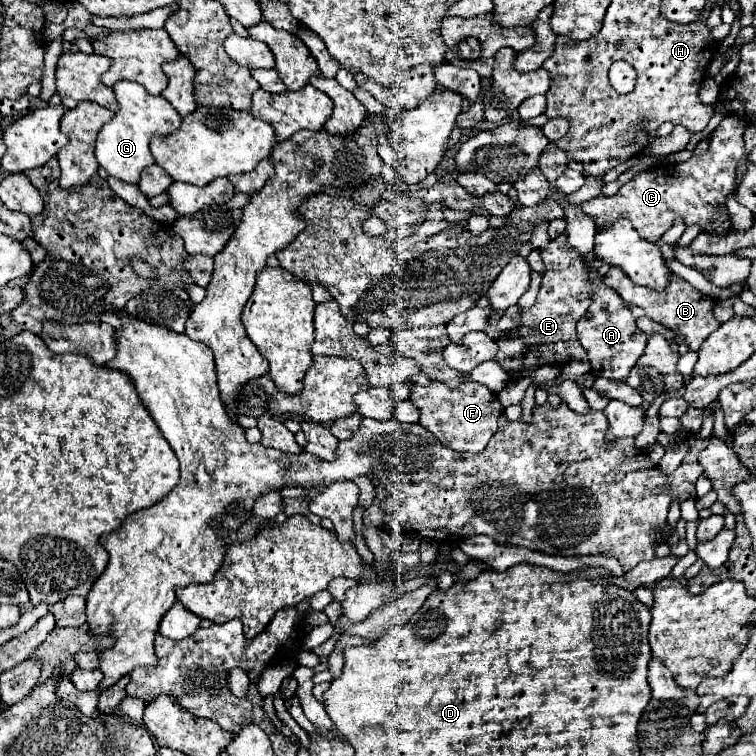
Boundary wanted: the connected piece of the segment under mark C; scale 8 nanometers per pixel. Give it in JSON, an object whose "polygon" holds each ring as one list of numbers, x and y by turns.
{"polygon":[[723,118,721,124,711,132,709,150,701,156,693,156,679,164,665,164,659,168,649,168,639,172,633,180,623,184,617,194,605,198,597,196,581,204,581,208,591,214,597,228,601,232,609,230,617,220,627,218,631,220,633,228,639,232,641,238,649,242,657,242,677,218,685,222,685,226,699,226,705,232,713,216,721,210,727,210,725,200,735,190,737,180,737,164,745,156,743,132,747,122,739,122,739,118]]}

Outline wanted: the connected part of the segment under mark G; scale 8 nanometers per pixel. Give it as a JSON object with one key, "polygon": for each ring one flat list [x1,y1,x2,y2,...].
{"polygon":[[121,80,113,86,113,92,117,96,119,110,115,118,109,120,97,134,95,156,99,164,109,172,109,176,127,184,137,184,141,172,155,164,155,158,149,150,149,140,153,136,167,138,175,134,181,126,181,116,177,110,173,110,173,106,169,106,169,102,165,102,163,96,149,96,149,92,137,82]]}

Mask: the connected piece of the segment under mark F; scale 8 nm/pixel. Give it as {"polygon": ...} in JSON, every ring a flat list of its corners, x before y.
{"polygon":[[467,380,457,388,449,388,441,382,429,382,427,386,415,384,409,398,421,412,419,424,451,450,481,452,497,432,497,420,503,412,499,398,487,386,473,380]]}

